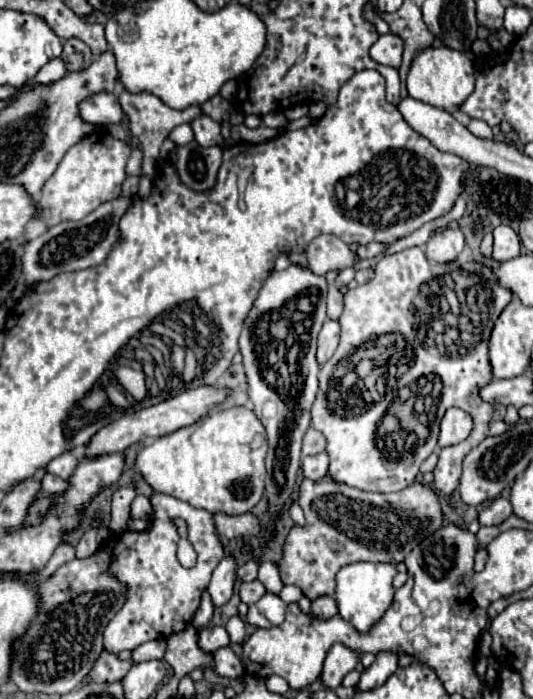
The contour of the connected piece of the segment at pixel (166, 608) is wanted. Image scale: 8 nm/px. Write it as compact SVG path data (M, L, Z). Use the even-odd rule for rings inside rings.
M152 494L150 504L152 516L148 530L124 530L120 534L112 534L102 542L102 546L110 548L112 552L108 574L126 586L126 602L104 630L104 648L110 654L134 650L148 640L168 638L190 626L198 610L200 596L208 588L214 568L224 558L224 546L210 512L198 510L188 502L166 494ZM176 518L182 518L186 522L188 540L198 554L198 562L192 568L182 568L176 558L180 542L180 534L174 524Z

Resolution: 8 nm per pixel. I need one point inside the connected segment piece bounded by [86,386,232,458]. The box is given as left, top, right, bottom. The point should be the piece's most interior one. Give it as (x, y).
(186, 408)

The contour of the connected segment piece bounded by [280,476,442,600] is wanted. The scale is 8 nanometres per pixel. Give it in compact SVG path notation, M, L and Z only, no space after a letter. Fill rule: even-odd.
M324 476L318 482L306 480L300 484L300 498L298 504L304 510L306 526L294 526L284 544L284 558L280 562L280 576L284 584L294 584L304 590L304 596L314 600L322 594L334 594L334 578L336 572L352 562L368 560L368 562L388 562L398 564L402 562L424 538L432 536L436 530L442 528L442 510L436 492L424 484L412 484L394 494L374 494L362 492L358 488L334 482L330 476Z

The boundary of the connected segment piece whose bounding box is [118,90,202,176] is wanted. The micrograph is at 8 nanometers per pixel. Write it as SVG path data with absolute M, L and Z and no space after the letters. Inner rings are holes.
M122 90L118 94L118 100L120 100L120 106L128 118L128 126L130 126L130 132L132 136L136 136L142 144L142 174L148 174L148 176L154 176L156 172L156 166L158 166L158 152L160 152L160 146L162 142L168 138L168 134L182 122L192 122L196 116L200 116L200 108L198 106L188 106L184 110L174 110L170 106L166 106L160 98L156 98L154 94L150 92L138 92L138 94L132 94L128 90Z

